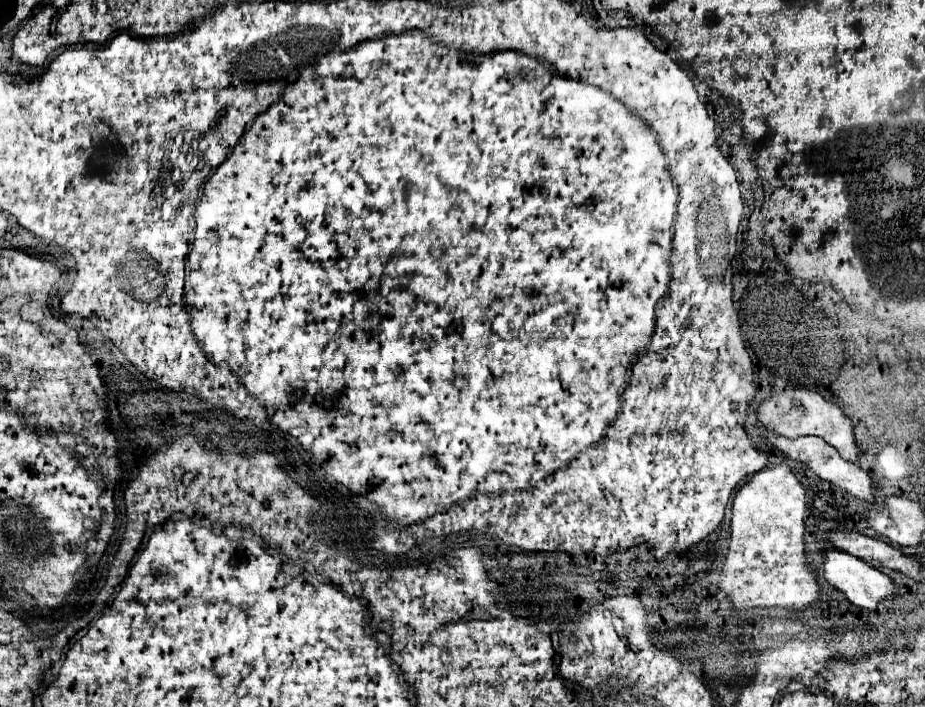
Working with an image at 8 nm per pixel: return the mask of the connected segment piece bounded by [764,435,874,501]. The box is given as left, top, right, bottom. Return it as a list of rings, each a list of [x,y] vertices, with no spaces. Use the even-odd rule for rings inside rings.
[[[772,435],[772,437],[764,437],[766,441],[770,441],[770,445],[774,449],[778,449],[780,453],[784,453],[790,459],[796,459],[800,463],[804,463],[806,467],[810,467],[820,479],[826,479],[834,485],[840,485],[844,491],[848,491],[850,495],[864,499],[864,501],[872,501],[874,493],[872,493],[872,481],[868,477],[866,471],[862,471],[856,463],[846,461],[840,457],[840,453],[836,453],[836,449],[832,449],[832,445],[828,445],[826,441],[822,441],[820,437],[798,437],[798,439],[788,439],[782,435]]]

